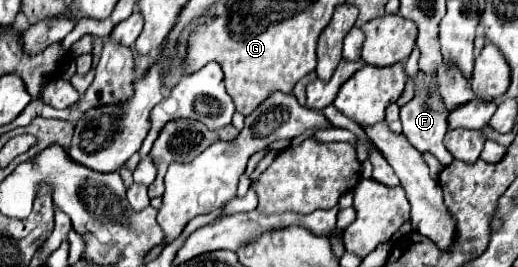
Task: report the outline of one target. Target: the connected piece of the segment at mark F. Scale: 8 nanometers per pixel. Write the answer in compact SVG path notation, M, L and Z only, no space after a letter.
M418 73L416 95L410 103L400 109L400 121L404 127L404 137L420 151L432 153L442 165L452 163L452 155L446 151L442 139L446 133L446 117L448 111L444 109L438 97L428 95L428 87L424 83L424 73Z

